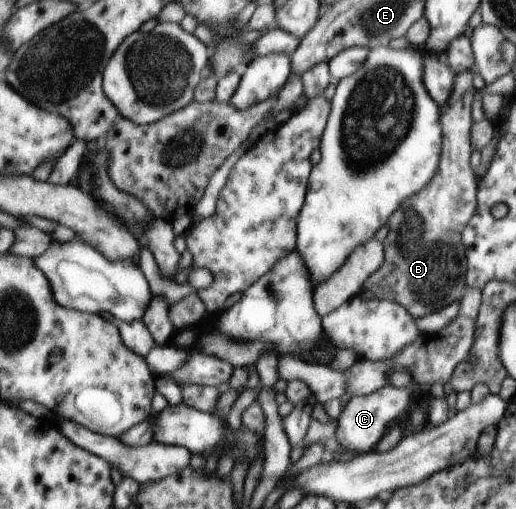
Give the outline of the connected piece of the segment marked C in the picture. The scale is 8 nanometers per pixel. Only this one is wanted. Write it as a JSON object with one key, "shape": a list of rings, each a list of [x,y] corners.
{"shape":[[[384,385],[376,391],[376,397],[350,398],[338,418],[337,428],[334,431],[338,443],[350,451],[366,453],[372,445],[380,441],[380,437],[386,433],[386,429],[400,419],[412,401],[412,389],[396,389],[392,385]]]}

